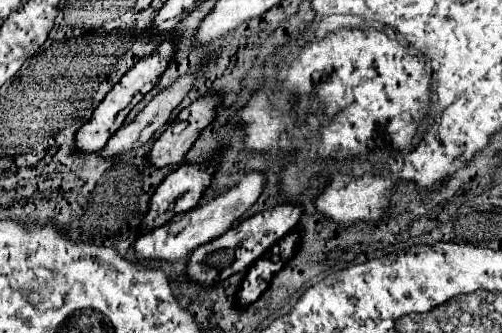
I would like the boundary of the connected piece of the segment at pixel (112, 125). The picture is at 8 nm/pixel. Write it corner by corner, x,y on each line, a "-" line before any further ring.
169,38
163,40
163,44
161,44
153,54
143,56
143,60
137,62
137,64
113,86
113,90
111,90
111,92
103,98
103,102
95,108
93,116
77,130
77,134
75,134
75,150
77,150
77,152
91,154
91,152
95,152
95,150
101,150
101,148
107,144
107,140
123,126
125,116
129,114
129,110
131,110
137,102
141,102
141,98
157,84
161,72
163,72
163,70
167,68
167,64
169,64
173,52
175,52
175,50
173,50
173,40
169,40

